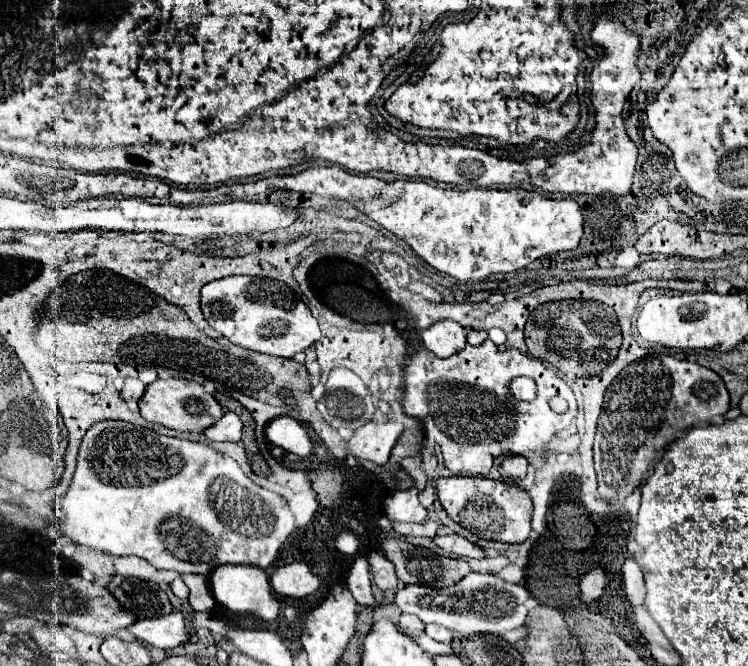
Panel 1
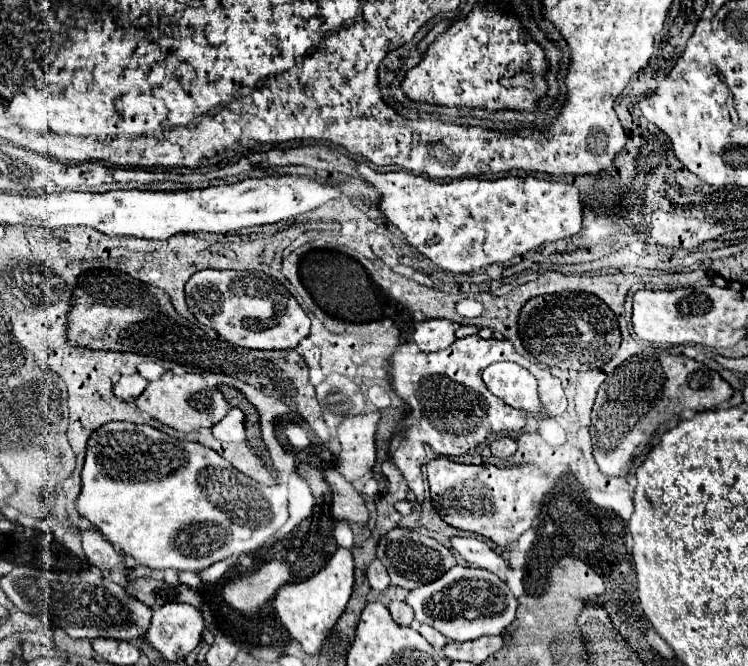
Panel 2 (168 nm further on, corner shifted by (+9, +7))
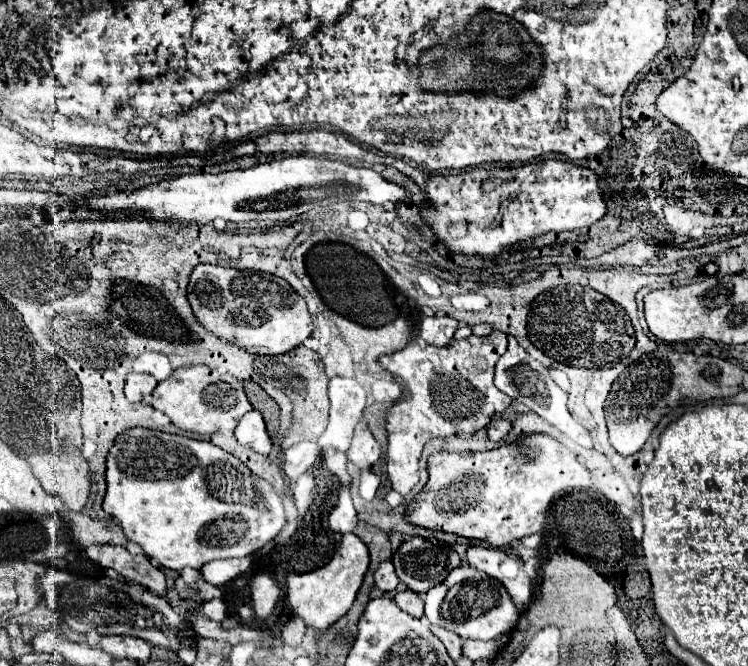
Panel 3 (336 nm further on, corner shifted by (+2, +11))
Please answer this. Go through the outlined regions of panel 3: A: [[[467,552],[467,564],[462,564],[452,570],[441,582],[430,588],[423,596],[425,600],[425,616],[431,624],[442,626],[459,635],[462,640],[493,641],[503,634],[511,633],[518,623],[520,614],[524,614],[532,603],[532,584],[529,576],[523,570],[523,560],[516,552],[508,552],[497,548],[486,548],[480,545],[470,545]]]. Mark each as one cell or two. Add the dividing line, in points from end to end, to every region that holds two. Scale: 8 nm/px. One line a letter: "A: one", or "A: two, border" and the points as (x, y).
A: two, border (467, 564), (494, 578), (504, 588), (519, 615)

